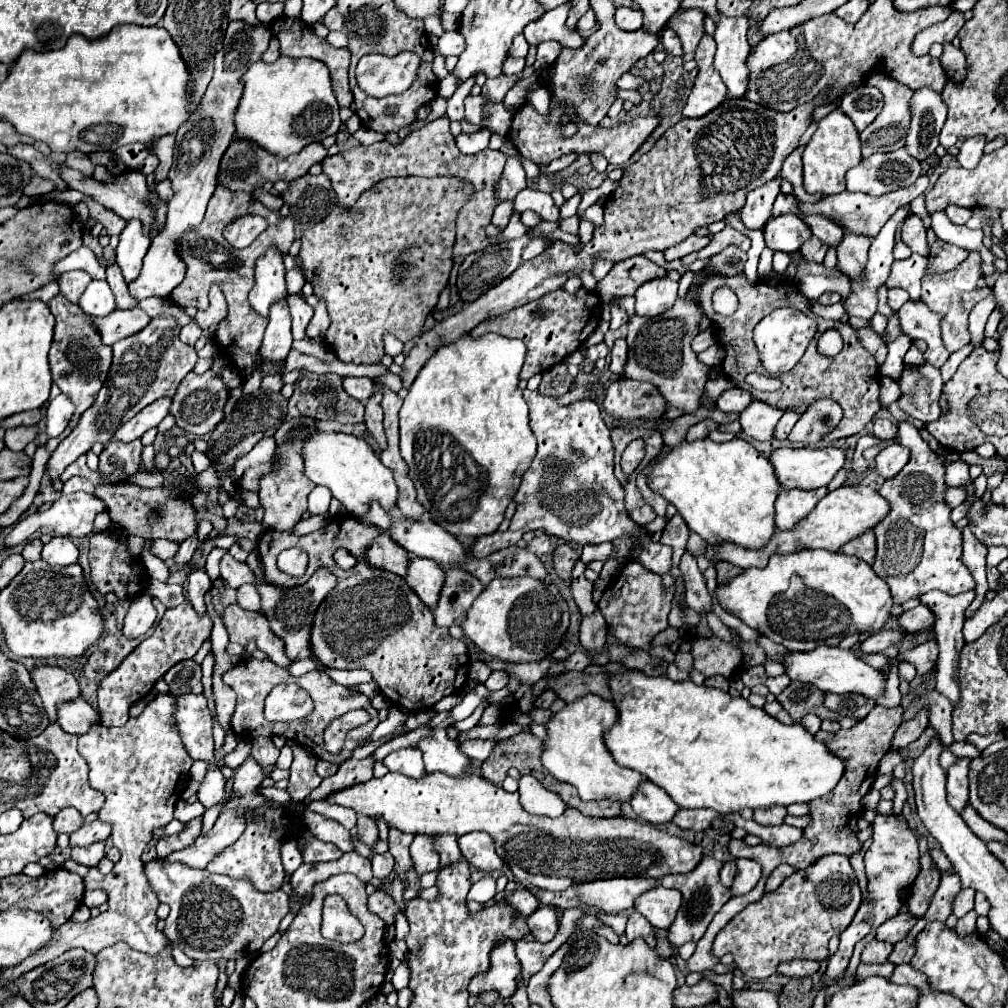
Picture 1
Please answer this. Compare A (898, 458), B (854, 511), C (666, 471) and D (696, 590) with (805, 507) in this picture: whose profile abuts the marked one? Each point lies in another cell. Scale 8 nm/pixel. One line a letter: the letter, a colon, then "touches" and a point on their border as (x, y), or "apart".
A: apart
B: touches (807, 516)
C: touches (775, 510)
D: apart

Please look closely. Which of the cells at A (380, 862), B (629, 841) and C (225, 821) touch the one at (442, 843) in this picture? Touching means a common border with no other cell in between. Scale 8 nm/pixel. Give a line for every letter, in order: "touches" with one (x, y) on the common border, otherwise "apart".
A: apart
B: touches (447, 833)
C: apart

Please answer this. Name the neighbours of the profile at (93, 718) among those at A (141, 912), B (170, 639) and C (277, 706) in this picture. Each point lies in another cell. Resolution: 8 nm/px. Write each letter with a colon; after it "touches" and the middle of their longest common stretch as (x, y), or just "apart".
A: touches (90, 729)
B: touches (100, 716)
C: apart

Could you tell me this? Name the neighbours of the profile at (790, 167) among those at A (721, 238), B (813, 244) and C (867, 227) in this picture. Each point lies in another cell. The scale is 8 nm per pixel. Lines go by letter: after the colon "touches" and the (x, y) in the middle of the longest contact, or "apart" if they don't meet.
A: apart
B: apart
C: touches (810, 201)

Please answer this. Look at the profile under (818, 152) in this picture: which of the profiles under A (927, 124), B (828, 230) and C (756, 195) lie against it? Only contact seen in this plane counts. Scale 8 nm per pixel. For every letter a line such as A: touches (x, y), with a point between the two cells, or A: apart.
A: apart
B: apart
C: apart

